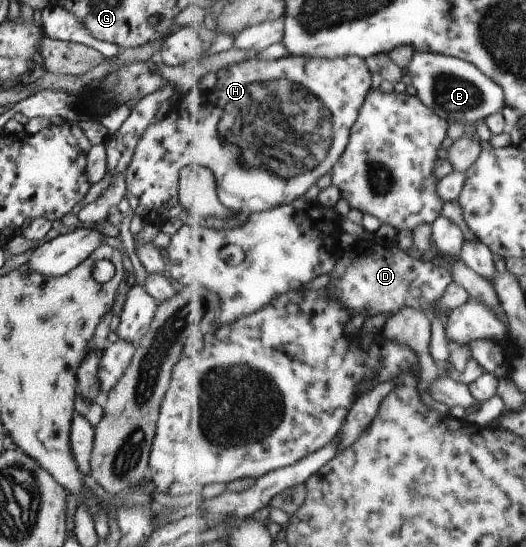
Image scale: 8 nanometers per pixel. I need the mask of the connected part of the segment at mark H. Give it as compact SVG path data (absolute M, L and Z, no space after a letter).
M288 55L274 60L264 60L256 57L221 68L212 78L208 88L201 91L190 91L187 96L180 95L176 103L168 104L159 117L154 118L144 129L132 151L130 162L124 170L125 186L122 190L122 195L128 201L129 212L140 216L143 223L155 225L160 229L167 229L176 224L177 214L180 214L183 209L177 200L177 177L179 176L179 170L186 165L200 165L212 170L217 180L220 200L230 208L231 213L236 212L236 220L240 220L240 224L245 225L251 214L261 213L264 210L270 210L270 208L273 209L297 201L320 180L320 176L328 174L334 168L334 165L341 160L342 154L345 153L349 145L351 130L358 120L362 105L365 104L366 97L371 89L370 86L372 86L372 72L370 72L366 60L358 55L338 58Z

